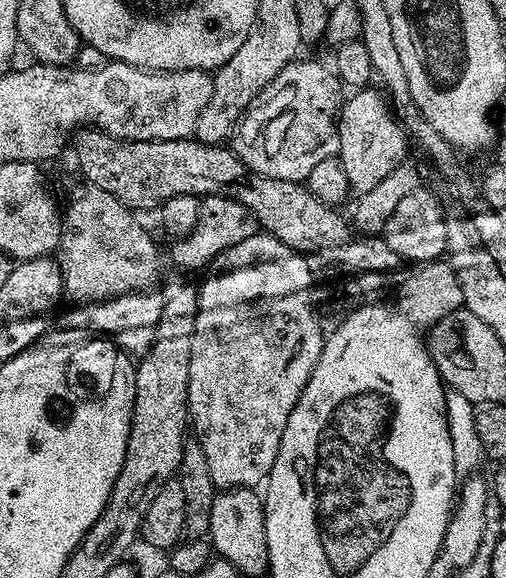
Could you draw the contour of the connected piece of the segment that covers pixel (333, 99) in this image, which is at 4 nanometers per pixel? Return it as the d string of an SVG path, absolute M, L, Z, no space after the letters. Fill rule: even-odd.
M299 62L286 65L258 93L231 135L231 149L249 170L292 183L308 180L319 161L337 155L337 117L343 102L343 84L330 68Z

